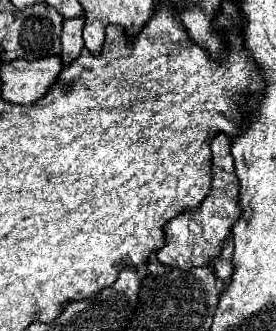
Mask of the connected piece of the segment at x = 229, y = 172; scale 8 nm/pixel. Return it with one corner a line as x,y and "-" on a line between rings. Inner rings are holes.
217,135
211,143
211,151
213,151
213,183
209,195
205,197
205,201
197,211
181,213
165,225
165,245
157,251
157,259
167,267
189,271
193,267
211,265
211,261
221,255
223,243
231,235
233,223
241,217
239,181
233,167
229,139
225,135

